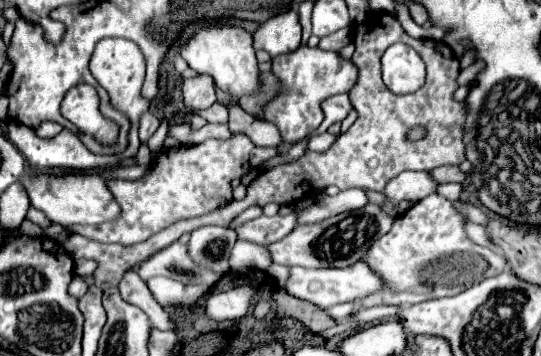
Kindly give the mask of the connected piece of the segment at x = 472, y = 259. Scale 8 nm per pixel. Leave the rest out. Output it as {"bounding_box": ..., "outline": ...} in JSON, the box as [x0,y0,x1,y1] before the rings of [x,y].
{"bounding_box":[362,194,508,308],"outline":[[[440,194],[416,202],[410,210],[398,216],[392,230],[376,240],[366,254],[368,264],[386,280],[388,288],[364,298],[362,304],[366,308],[376,304],[418,304],[432,298],[460,294],[468,286],[500,274],[508,262],[490,248],[472,242],[464,230],[466,222],[466,214],[462,214],[452,200]]]}

